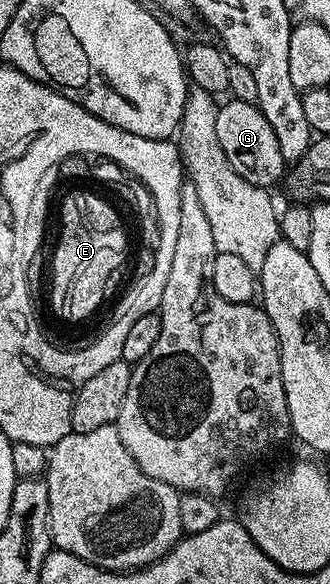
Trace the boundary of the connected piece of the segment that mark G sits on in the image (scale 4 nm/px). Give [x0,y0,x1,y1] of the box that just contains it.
[214,98,286,188]

